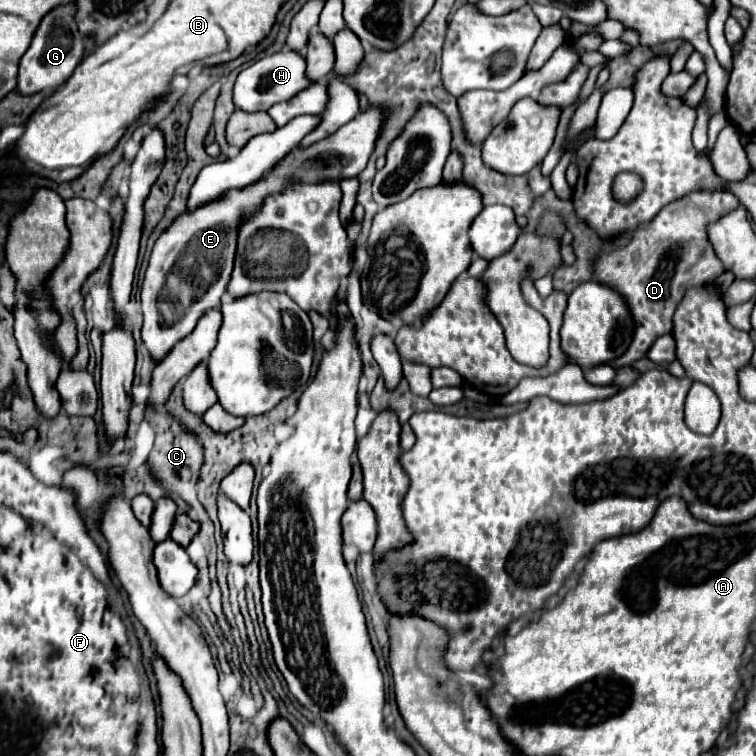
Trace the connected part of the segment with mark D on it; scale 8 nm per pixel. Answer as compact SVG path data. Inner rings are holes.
M692 193L666 205L648 225L638 227L628 245L612 247L608 253L602 251L594 259L594 279L616 287L626 297L636 321L634 341L628 351L614 361L616 367L646 357L658 337L672 333L672 317L686 291L702 287L724 273L722 261L718 261L714 253L706 229L710 223L738 207L740 201L732 193Z

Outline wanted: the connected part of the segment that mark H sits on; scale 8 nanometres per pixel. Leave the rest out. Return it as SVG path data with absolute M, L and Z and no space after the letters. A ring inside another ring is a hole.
M282 49L278 53L266 55L246 69L240 71L234 85L234 105L244 111L268 111L274 103L290 101L296 93L306 89L310 81L306 81L306 59L302 53L294 53L292 49Z

